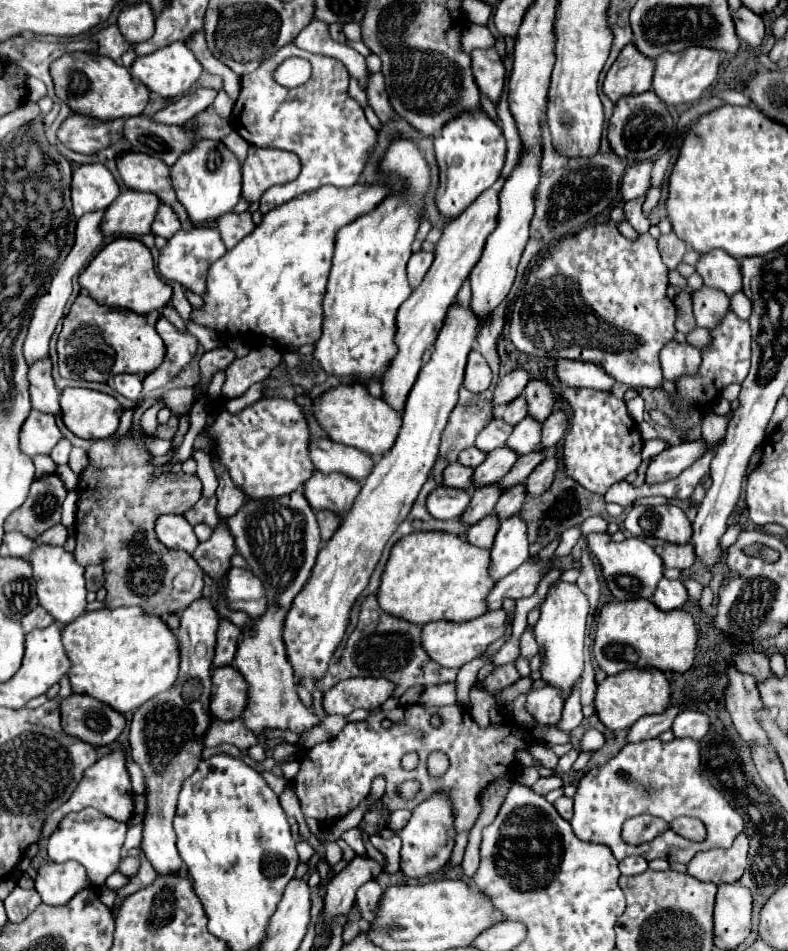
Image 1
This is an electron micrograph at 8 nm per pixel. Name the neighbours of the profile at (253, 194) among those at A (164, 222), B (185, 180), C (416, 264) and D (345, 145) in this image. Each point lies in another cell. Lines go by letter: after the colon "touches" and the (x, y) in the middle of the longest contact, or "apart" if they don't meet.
A: apart
B: touches (241, 180)
C: apart
D: touches (286, 151)

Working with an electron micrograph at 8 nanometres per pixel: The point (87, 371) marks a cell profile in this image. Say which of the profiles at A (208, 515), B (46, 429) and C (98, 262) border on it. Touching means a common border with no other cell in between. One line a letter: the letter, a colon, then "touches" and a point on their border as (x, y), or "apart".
A: apart
B: apart
C: touches (111, 305)

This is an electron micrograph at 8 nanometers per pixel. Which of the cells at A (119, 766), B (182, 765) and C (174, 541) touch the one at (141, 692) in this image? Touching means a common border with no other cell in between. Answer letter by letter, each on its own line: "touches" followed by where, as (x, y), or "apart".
A: apart
B: touches (176, 675)
C: apart

